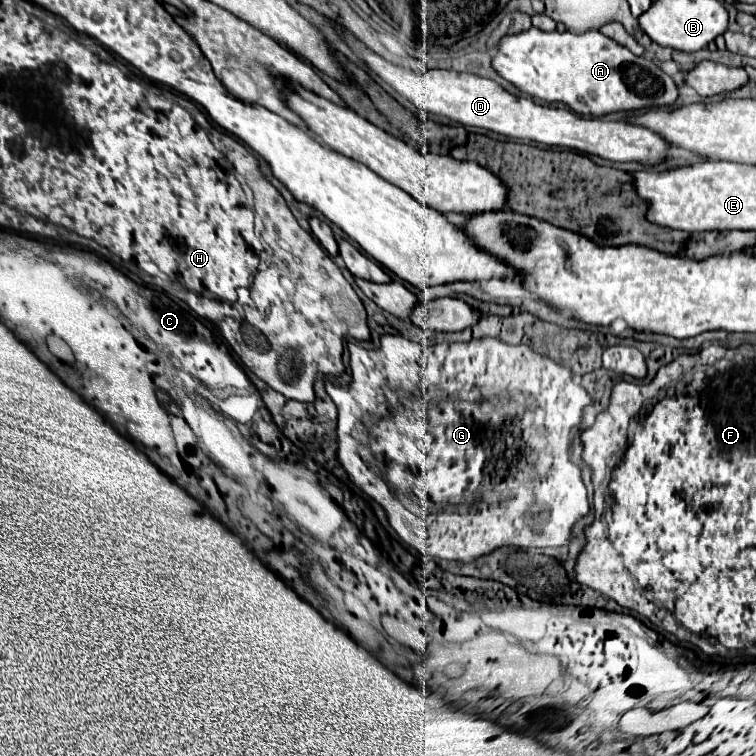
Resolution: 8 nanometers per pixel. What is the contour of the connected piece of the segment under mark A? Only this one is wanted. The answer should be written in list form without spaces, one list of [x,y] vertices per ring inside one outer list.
[[[531,27],[525,33],[507,35],[499,43],[493,67],[503,79],[511,81],[519,91],[535,99],[543,99],[547,103],[563,101],[575,113],[593,117],[667,107],[679,97],[675,81],[661,67],[655,67],[655,63],[645,57],[633,55],[627,47],[621,47],[599,31],[575,35],[569,31],[545,33]]]

